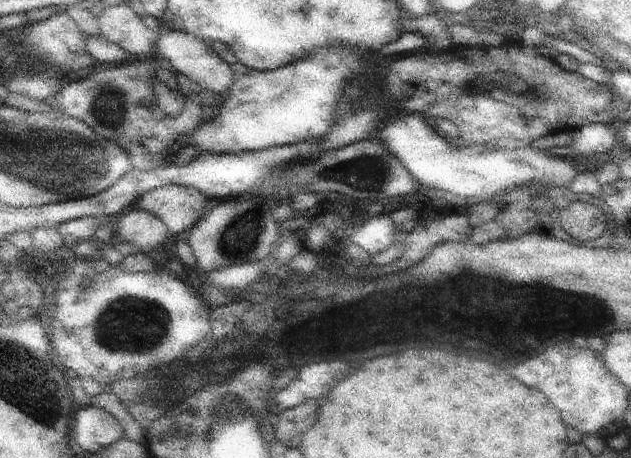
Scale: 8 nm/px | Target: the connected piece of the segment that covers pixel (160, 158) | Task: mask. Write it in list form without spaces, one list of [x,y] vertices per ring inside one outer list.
[[[127,63],[109,66],[106,71],[98,72],[93,70],[72,78],[71,83],[63,84],[59,96],[53,102],[55,106],[62,109],[67,115],[84,121],[90,128],[93,128],[99,135],[116,141],[121,148],[127,150],[135,168],[141,171],[157,169],[161,164],[171,160],[172,153],[176,149],[180,138],[193,135],[193,132],[203,121],[203,106],[200,93],[192,93],[186,99],[185,107],[177,118],[169,117],[157,103],[152,90],[151,78],[156,75],[158,63],[143,63],[129,65]]]

